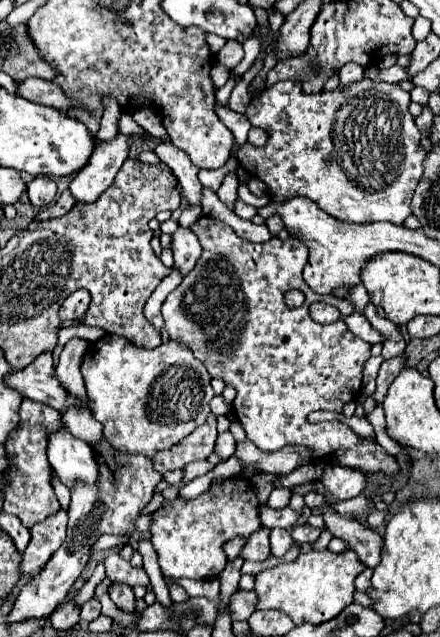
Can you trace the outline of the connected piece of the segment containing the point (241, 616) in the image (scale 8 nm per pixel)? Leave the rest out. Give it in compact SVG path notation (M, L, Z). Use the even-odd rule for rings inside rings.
M235 592L229 604L229 608L233 610L233 620L249 620L249 616L255 612L255 606L257 606L255 592Z

